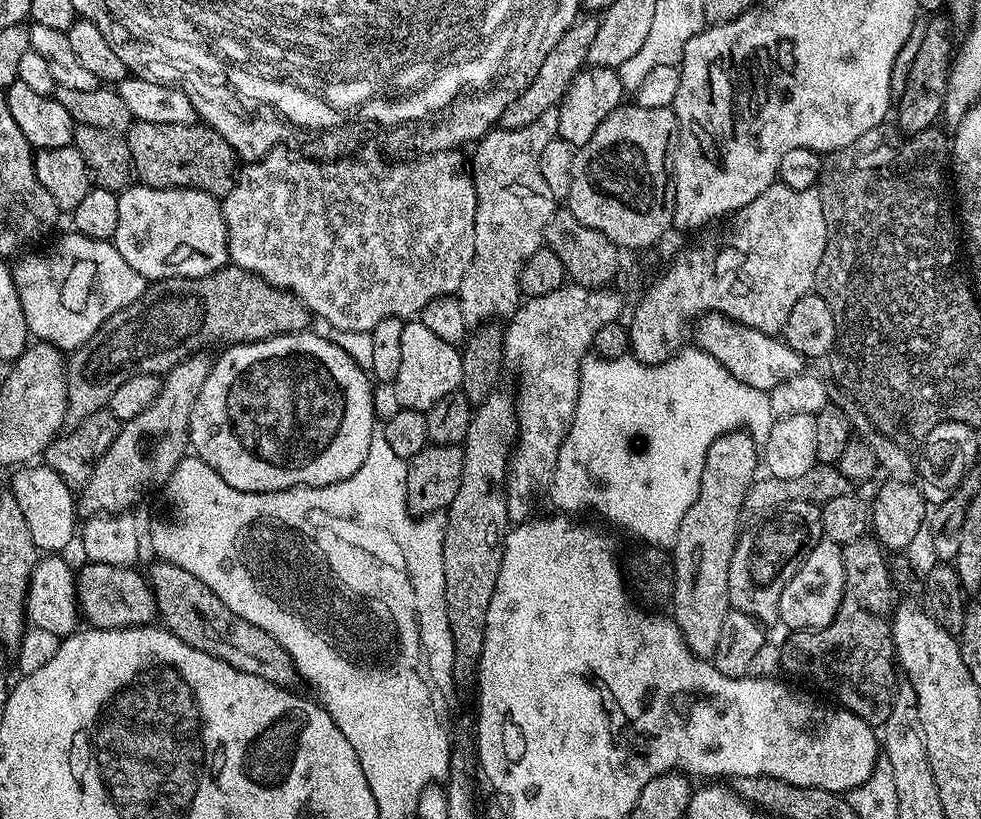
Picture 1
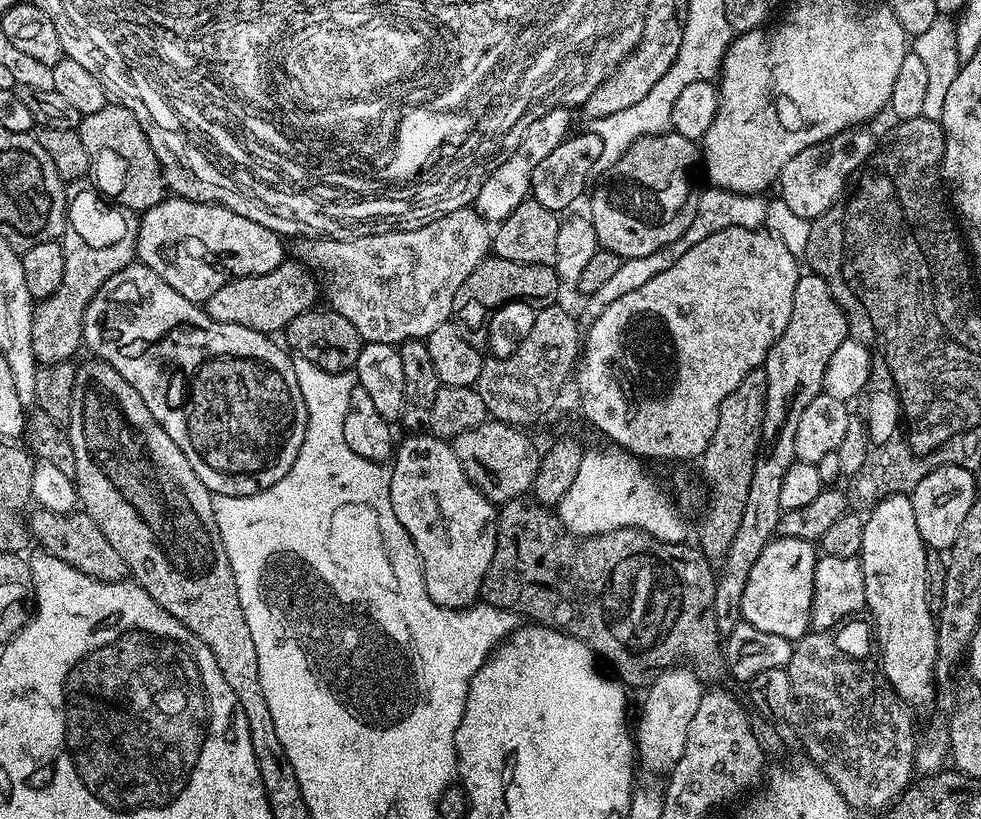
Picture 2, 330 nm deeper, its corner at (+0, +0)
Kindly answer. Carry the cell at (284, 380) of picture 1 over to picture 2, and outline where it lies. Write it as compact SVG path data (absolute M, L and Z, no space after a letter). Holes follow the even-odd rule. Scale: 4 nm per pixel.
M139 262L127 264L119 274L111 276L98 290L98 294L94 294L90 306L86 306L84 315L84 344L92 351L89 353L95 359L104 360L110 366L114 366L114 370L118 370L118 374L122 374L122 378L126 378L126 382L130 382L130 386L134 386L134 390L138 390L138 394L142 394L142 402L146 402L146 406L150 406L150 414L154 414L154 418L158 418L162 430L166 430L166 434L170 434L170 438L174 438L178 450L182 450L182 454L186 454L186 462L190 462L194 474L198 474L198 478L202 478L202 482L207 486L209 492L218 496L249 496L274 486L274 482L278 482L278 478L285 476L290 470L290 466L294 466L294 458L298 458L298 450L302 450L308 421L306 402L302 398L302 390L298 386L298 374L294 374L292 356L283 347L280 349L272 340L275 339L271 335L258 330L250 330L241 324L218 322L214 318L210 318L197 301L182 298L182 294L178 294L178 290L174 290L169 284L162 282L162 278L158 278L158 274L154 274L154 270L150 270L145 264Z

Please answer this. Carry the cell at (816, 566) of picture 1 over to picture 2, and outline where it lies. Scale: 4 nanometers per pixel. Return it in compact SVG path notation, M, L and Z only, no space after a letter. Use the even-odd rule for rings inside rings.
M780 536L774 538L758 554L758 562L750 570L750 578L746 578L746 588L742 590L742 606L740 615L743 623L758 626L758 630L766 630L766 634L778 634L793 642L808 635L812 623L812 599L814 598L814 570L818 559L818 548L811 540L803 540L800 536Z

